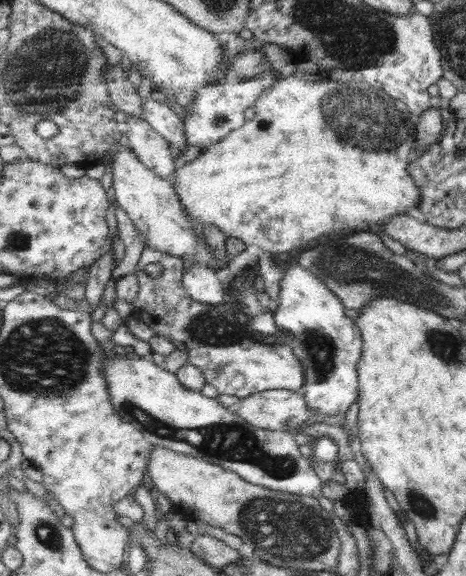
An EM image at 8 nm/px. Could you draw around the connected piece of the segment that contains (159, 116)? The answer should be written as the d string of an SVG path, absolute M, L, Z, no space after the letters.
M144 97L144 120L147 120L163 137L173 145L175 153L183 151L188 145L186 129L181 117L169 104L159 103L153 97Z

